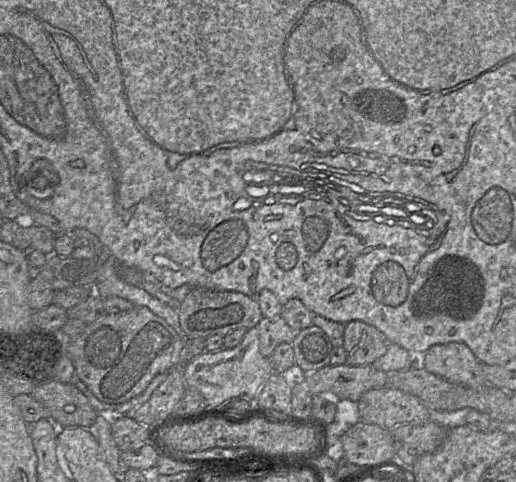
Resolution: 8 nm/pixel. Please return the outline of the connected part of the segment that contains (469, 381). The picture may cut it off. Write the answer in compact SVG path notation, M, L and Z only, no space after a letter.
M459 342L434 345L424 357L425 370L466 387L493 386L483 375L483 365L465 344Z

